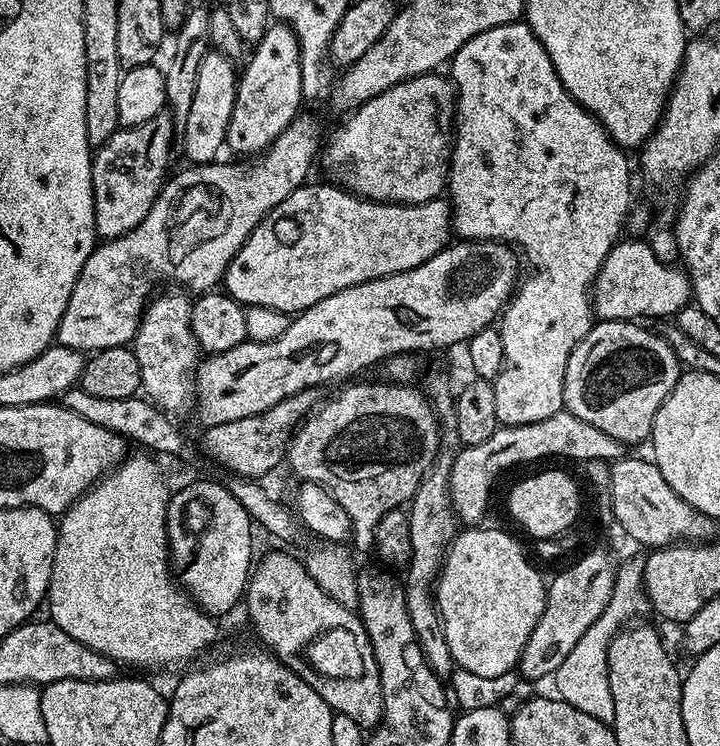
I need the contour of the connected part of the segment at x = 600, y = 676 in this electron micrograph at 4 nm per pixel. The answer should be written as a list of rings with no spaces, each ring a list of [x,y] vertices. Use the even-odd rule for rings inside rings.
[[[639,559],[628,560],[616,569],[616,585],[612,591],[610,602],[606,610],[578,638],[574,650],[566,654],[566,662],[558,666],[554,677],[556,683],[555,695],[565,700],[570,706],[582,710],[582,714],[590,714],[590,718],[598,718],[602,723],[611,725],[614,718],[614,698],[610,694],[610,678],[608,677],[608,651],[610,642],[620,629],[625,627],[639,612],[648,612],[650,608],[648,598],[644,594],[644,566]]]

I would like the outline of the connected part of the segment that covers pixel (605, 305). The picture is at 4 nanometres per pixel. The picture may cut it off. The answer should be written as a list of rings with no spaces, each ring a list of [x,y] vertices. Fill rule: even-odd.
[[[621,239],[600,267],[594,285],[594,312],[600,320],[639,321],[639,316],[675,317],[693,299],[692,282],[683,267],[663,264],[654,258],[647,239]]]

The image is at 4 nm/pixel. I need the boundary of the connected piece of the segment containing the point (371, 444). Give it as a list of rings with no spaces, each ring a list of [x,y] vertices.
[[[383,382],[384,384],[352,384],[349,388],[344,388],[337,394],[333,400],[325,399],[301,423],[300,427],[292,434],[292,442],[288,446],[288,454],[286,457],[287,467],[292,467],[292,472],[296,476],[300,476],[301,481],[309,480],[318,486],[322,486],[334,498],[334,502],[338,502],[338,506],[342,506],[342,510],[346,510],[346,514],[352,523],[351,543],[356,543],[355,551],[368,552],[373,551],[372,543],[374,542],[374,534],[378,522],[387,512],[395,512],[401,506],[407,505],[411,501],[412,495],[418,490],[418,486],[422,482],[422,478],[426,474],[426,470],[435,462],[438,453],[441,451],[440,445],[440,427],[441,421],[436,415],[436,409],[432,407],[427,395],[423,391],[415,392],[412,386],[408,384],[397,384],[395,382]]]

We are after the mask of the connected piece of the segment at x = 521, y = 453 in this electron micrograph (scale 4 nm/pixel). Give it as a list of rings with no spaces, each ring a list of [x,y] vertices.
[[[561,410],[550,418],[542,418],[542,422],[530,422],[522,426],[501,426],[496,429],[486,442],[469,444],[455,453],[450,470],[450,494],[452,508],[457,517],[465,525],[476,526],[481,523],[484,511],[488,508],[488,499],[492,496],[492,487],[503,468],[512,468],[515,464],[524,464],[527,460],[536,460],[539,456],[561,456],[564,460],[606,460],[615,462],[623,460],[626,445],[620,440],[610,438],[610,434],[602,434],[598,426],[590,426],[590,422],[582,422],[573,412]]]

